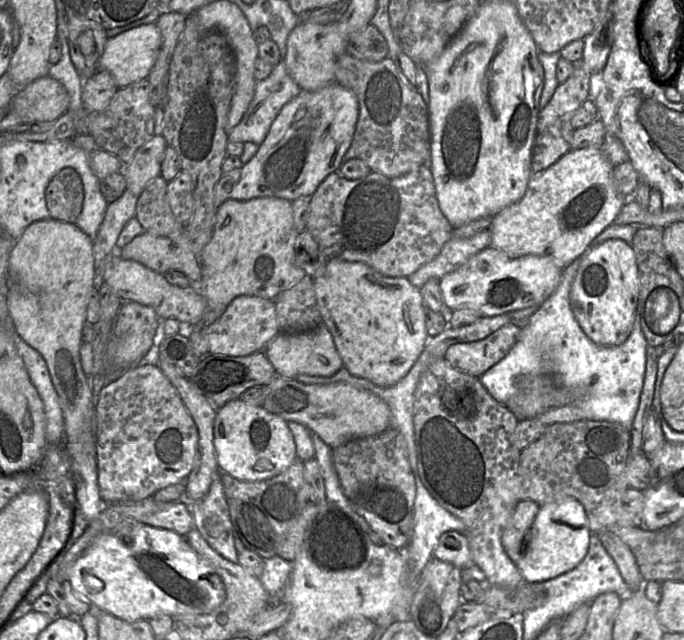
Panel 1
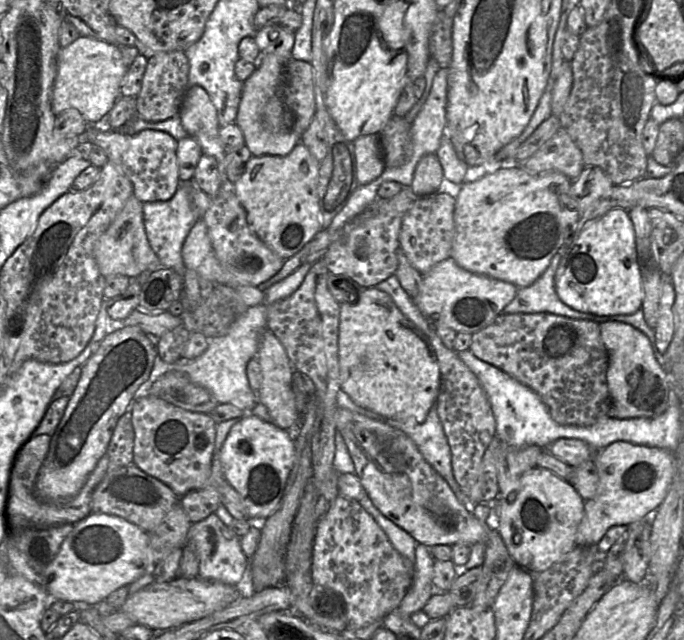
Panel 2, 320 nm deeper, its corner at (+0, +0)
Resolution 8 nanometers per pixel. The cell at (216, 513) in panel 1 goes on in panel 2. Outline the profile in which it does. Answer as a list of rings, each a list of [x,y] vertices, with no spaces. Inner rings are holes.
[[[215,512],[191,524],[185,545],[187,544],[194,547],[198,555],[200,578],[231,586],[243,585],[243,574],[248,566],[248,558],[241,549],[239,537],[220,520]]]

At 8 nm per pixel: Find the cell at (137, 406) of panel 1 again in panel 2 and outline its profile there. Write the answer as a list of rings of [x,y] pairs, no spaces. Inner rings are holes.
[[[139,394],[130,406],[134,429],[133,463],[169,486],[179,497],[202,489],[211,472],[216,423],[209,414],[192,412],[165,400]]]

